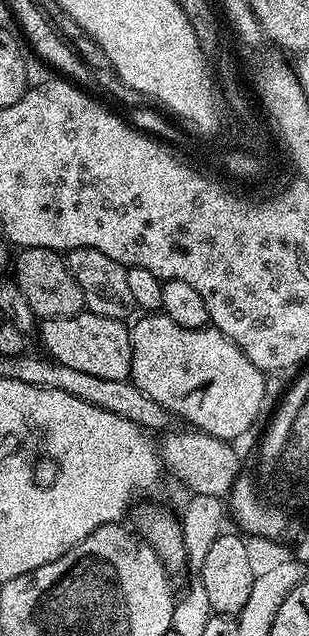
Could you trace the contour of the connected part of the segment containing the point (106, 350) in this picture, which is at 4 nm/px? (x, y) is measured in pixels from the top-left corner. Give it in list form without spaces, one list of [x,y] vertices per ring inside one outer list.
[[[83,310],[80,315],[73,315],[72,317],[56,317],[55,319],[44,319],[41,320],[40,323],[40,331],[42,327],[42,343],[46,346],[45,354],[49,356],[49,358],[53,359],[54,362],[59,363],[60,365],[68,365],[68,369],[80,369],[80,373],[92,373],[92,377],[104,377],[105,379],[130,379],[130,366],[132,365],[132,345],[130,344],[130,327],[127,326],[123,320],[113,319],[112,317],[100,317],[99,315],[93,315],[91,311]]]

